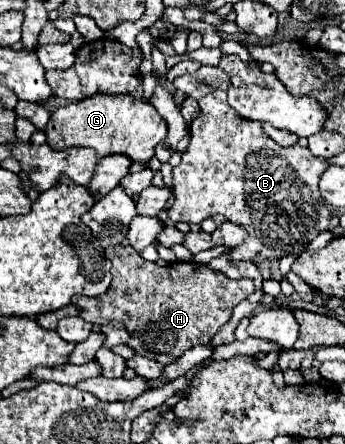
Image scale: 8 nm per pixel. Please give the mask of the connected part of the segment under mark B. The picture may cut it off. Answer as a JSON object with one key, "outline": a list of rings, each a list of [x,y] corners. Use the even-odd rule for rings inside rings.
{"outline":[[[215,90],[209,92],[199,100],[199,116],[191,122],[191,142],[181,158],[181,164],[173,168],[173,188],[175,188],[175,202],[169,208],[169,220],[173,224],[187,222],[199,224],[205,218],[215,214],[225,216],[231,222],[243,224],[249,232],[249,238],[233,248],[233,256],[229,262],[243,262],[243,260],[257,260],[257,258],[283,258],[285,254],[301,254],[305,252],[307,244],[329,226],[329,206],[321,202],[321,194],[317,190],[317,182],[325,172],[327,164],[325,158],[317,158],[311,154],[309,148],[293,144],[289,148],[279,146],[273,142],[265,132],[263,124],[257,120],[243,118],[237,114],[229,102],[227,92]]]}

